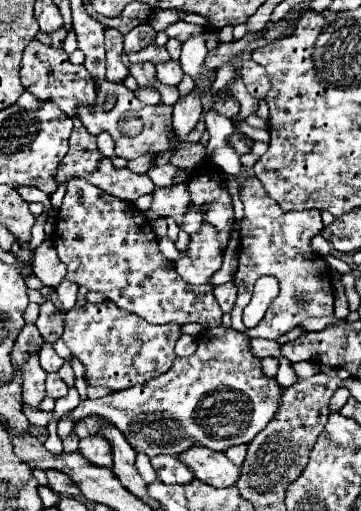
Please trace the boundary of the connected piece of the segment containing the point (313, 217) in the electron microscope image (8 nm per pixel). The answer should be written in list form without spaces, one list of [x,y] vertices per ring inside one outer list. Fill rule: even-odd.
[[[250,177],[244,181],[242,191],[240,191],[240,199],[244,203],[244,221],[242,221],[242,229],[240,229],[240,253],[238,253],[238,271],[234,275],[234,285],[238,287],[238,299],[236,305],[232,309],[232,327],[240,333],[246,333],[248,337],[264,337],[264,339],[278,339],[280,335],[288,333],[290,329],[298,327],[304,319],[309,317],[323,317],[334,315],[334,287],[332,287],[332,279],[330,279],[330,269],[324,263],[324,259],[320,255],[316,255],[310,249],[310,239],[314,235],[318,235],[324,229],[324,223],[320,219],[320,213],[316,209],[310,211],[282,211],[280,205],[268,197],[268,193],[264,191],[264,187],[260,185],[260,181],[256,177]],[[262,275],[274,275],[280,283],[280,293],[278,297],[272,301],[272,307],[268,307],[264,319],[252,327],[246,329],[242,325],[242,309],[250,303],[252,297],[252,287],[256,283],[258,277]],[[294,297],[310,297],[310,301],[306,301],[306,305],[298,305],[298,301]]]

